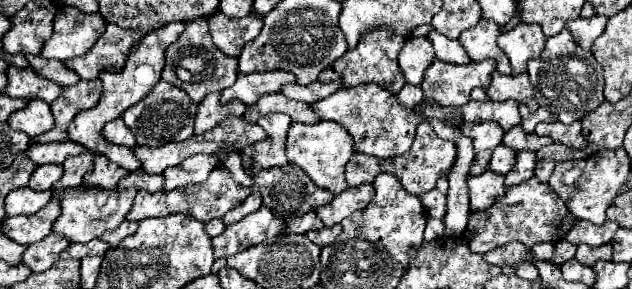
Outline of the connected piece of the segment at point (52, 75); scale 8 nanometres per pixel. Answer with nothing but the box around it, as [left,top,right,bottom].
[26,56,80,86]

